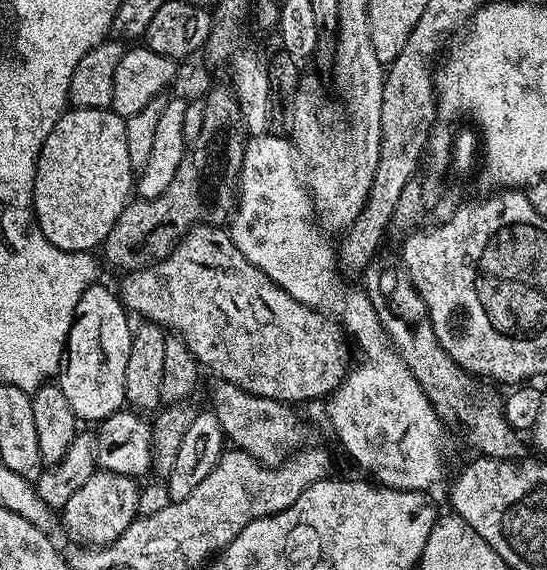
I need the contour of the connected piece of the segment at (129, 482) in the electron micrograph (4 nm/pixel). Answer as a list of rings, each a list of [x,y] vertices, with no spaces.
[[[104,470],[93,473],[79,490],[71,494],[63,509],[65,515],[65,528],[73,539],[74,545],[87,545],[96,543],[95,532],[97,527],[103,527],[103,536],[100,543],[106,546],[116,545],[118,539],[139,516],[137,503],[141,496],[137,493],[138,481],[132,476],[115,474]]]

